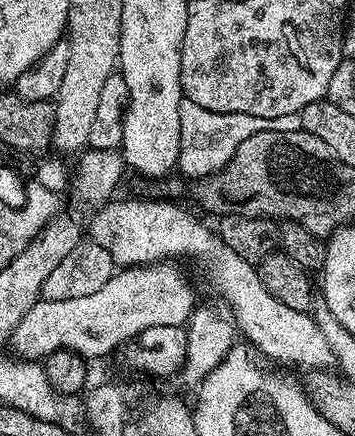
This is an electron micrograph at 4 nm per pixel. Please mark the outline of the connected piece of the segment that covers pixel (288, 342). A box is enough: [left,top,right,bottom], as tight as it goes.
[88,197,334,372]

